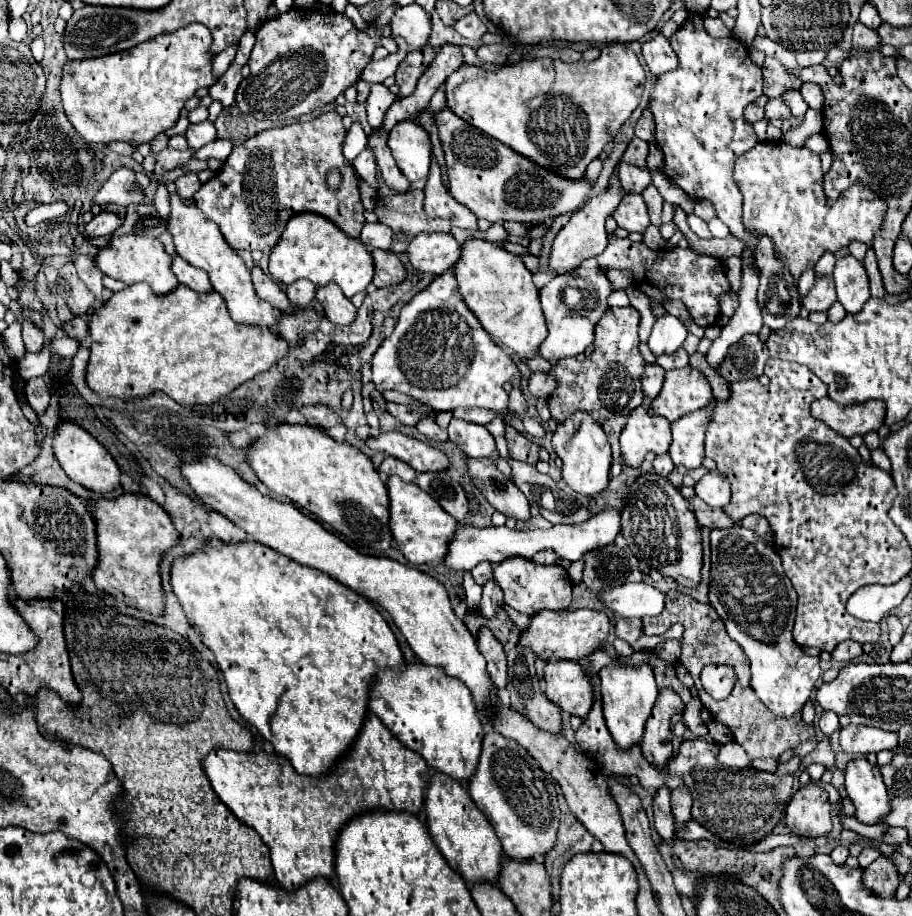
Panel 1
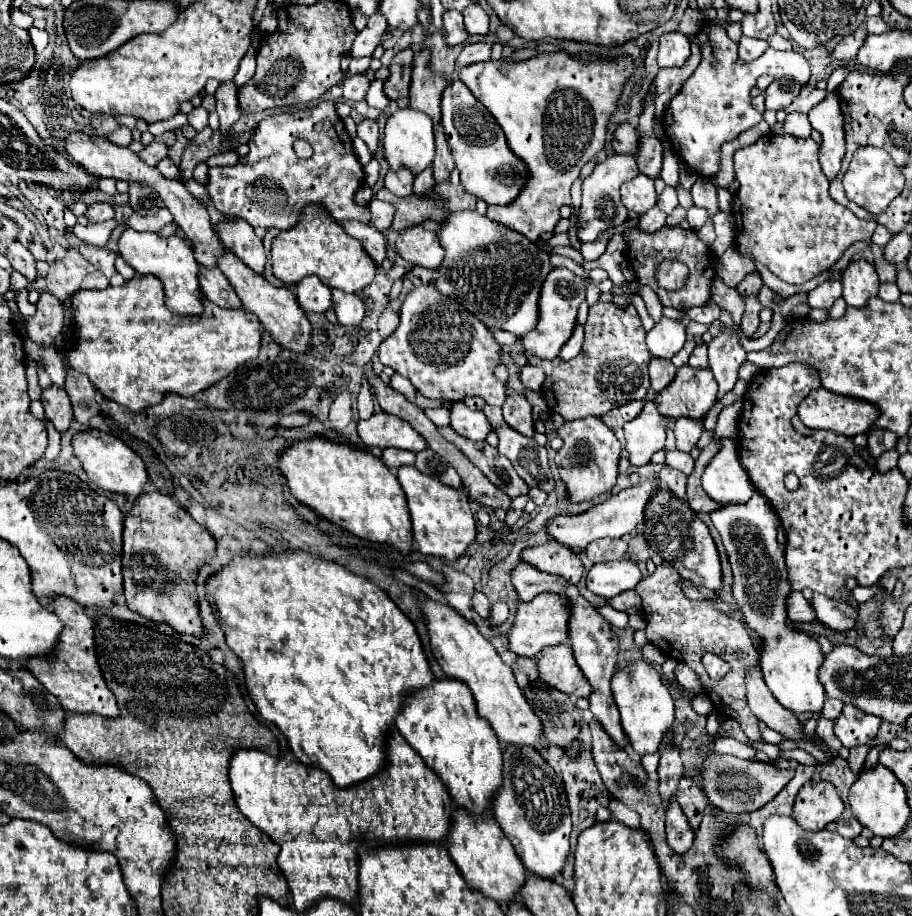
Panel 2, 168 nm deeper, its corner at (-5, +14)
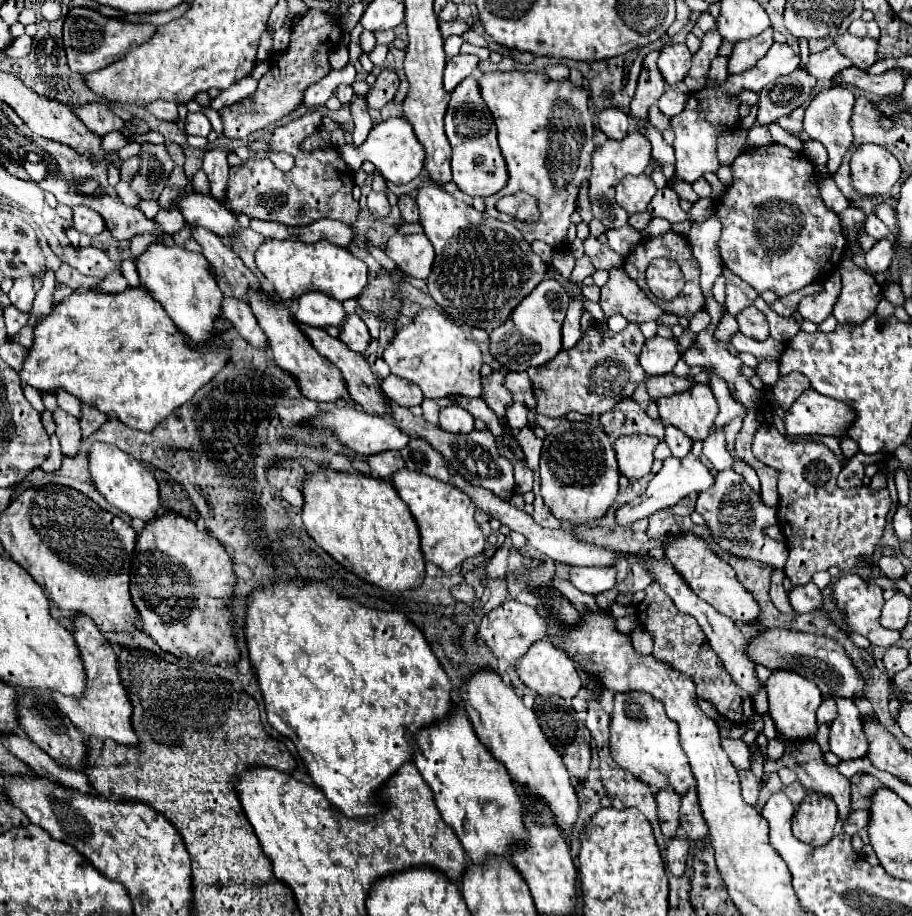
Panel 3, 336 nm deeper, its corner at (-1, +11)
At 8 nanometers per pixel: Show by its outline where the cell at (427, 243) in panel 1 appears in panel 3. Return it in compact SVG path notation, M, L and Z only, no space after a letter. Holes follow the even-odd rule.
M424 233L392 235L386 243L386 255L396 263L398 269L416 279L426 279L434 261L432 243Z

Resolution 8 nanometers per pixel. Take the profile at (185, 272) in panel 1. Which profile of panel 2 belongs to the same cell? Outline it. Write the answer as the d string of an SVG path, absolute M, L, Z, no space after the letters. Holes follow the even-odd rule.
M204 266L198 272L200 280L200 290L208 300L222 308L242 308L240 298L236 296L234 288L228 284L226 276L216 268L216 270L204 270Z

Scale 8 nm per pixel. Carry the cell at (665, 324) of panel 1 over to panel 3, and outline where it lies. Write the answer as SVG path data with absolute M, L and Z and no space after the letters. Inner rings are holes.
M656 335L646 341L642 355L640 355L640 365L646 371L646 375L654 377L654 375L672 373L678 359L680 359L678 341Z

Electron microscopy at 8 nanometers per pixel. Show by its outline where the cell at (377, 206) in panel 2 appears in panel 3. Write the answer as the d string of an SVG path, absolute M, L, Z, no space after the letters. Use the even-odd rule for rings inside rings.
M370 191L370 195L368 195L368 209L370 209L370 213L372 213L376 219L384 219L384 217L390 213L388 197L386 197L384 193Z

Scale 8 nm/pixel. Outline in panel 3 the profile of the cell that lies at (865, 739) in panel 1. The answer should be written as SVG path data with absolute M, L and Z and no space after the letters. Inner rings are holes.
M836 699L838 717L830 727L830 751L840 757L840 761L860 759L868 753L868 741L864 737L860 711L854 701Z

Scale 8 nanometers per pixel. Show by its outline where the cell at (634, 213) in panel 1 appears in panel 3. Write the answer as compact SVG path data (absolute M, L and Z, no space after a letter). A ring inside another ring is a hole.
M648 175L622 177L620 185L616 185L616 201L630 215L646 211L654 193L656 193L656 185Z

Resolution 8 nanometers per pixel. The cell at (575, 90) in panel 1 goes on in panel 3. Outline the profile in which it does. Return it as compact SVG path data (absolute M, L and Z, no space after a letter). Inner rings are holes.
M486 73L480 79L482 99L486 101L496 127L502 157L508 169L508 185L492 197L484 197L486 213L503 222L516 220L496 210L498 197L524 191L534 195L540 203L538 223L514 223L528 243L544 241L552 249L566 245L570 217L576 211L580 183L592 171L592 135L594 125L590 119L590 99L584 87L574 87L570 81L552 81L544 73ZM562 131L562 133L560 133ZM568 131L568 133L564 133ZM578 133L580 135L578 135Z

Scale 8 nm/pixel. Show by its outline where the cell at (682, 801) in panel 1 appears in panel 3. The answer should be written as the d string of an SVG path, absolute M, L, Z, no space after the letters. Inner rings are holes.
M690 789L684 797L682 797L682 805L680 805L680 827L682 831L692 839L704 839L708 835L708 825L700 813L700 805L698 805L698 797L696 797L696 789Z

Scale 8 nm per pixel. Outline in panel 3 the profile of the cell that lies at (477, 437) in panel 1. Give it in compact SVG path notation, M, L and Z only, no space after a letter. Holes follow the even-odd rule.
M452 403L440 409L440 427L450 433L470 433L474 429L474 417L460 405Z

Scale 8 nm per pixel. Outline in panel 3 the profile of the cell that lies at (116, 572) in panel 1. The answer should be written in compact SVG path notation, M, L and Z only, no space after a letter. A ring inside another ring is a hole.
M176 513L160 515L152 523L146 523L144 531L138 535L130 575L132 601L140 613L142 629L160 645L162 651L178 659L190 659L208 665L234 665L240 659L240 649L232 627L234 617L226 603L234 599L234 583L236 575L232 571L232 559L220 541L206 531L200 531L196 523L186 517Z

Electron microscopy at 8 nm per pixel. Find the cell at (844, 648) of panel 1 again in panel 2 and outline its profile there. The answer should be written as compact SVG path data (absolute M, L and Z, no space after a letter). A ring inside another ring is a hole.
M814 594L812 608L816 612L816 618L824 622L828 628L832 628L834 632L846 634L858 626L858 614L846 602L830 600L822 594Z

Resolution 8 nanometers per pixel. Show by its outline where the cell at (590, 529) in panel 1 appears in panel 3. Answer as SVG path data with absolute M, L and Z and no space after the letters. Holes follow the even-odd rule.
M688 453L686 457L678 459L678 457L668 457L662 465L662 469L652 477L646 493L642 493L638 499L634 499L632 503L628 505L622 505L618 511L616 511L616 521L620 525L628 525L628 523L636 523L644 517L650 517L654 511L658 509L666 509L666 507L672 507L676 505L680 499L684 499L686 495L690 493L702 493L704 489L710 489L714 485L714 475L702 465L702 461Z

